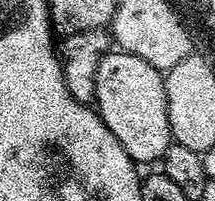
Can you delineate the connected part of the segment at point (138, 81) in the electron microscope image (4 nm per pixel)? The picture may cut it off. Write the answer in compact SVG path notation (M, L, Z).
M107 52L94 73L94 102L99 116L135 164L157 163L172 145L163 71L125 52Z

